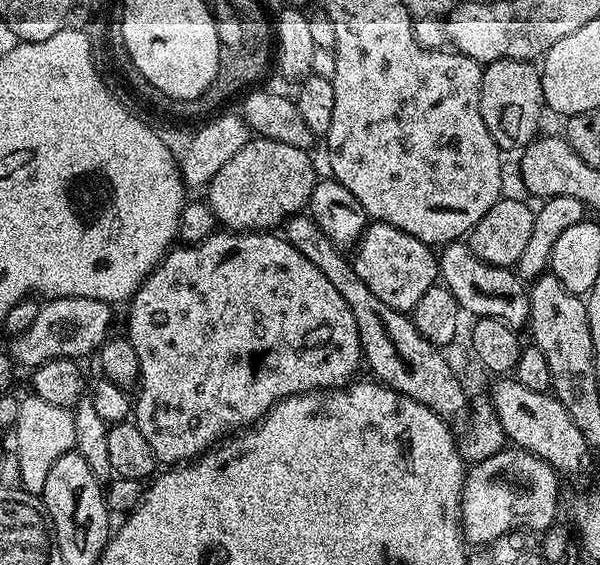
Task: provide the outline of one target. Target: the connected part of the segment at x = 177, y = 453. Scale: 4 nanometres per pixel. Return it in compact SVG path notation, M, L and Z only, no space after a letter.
M224 228L203 238L201 242L180 244L169 249L146 281L136 289L128 308L126 336L134 344L134 352L138 352L140 365L138 389L135 391L137 394L134 394L134 421L142 436L146 436L150 448L154 448L157 459L161 463L168 462L164 464L183 464L211 450L214 444L233 432L256 425L283 398L309 394L311 390L335 390L347 386L357 377L356 369L362 366L360 337L358 324L354 324L354 312L350 312L338 288L334 288L334 284L330 284L330 280L326 280L326 276L322 276L322 272L318 272L318 268L314 268L314 264L310 264L302 252L298 252L298 248L291 246L276 232L233 232Z

